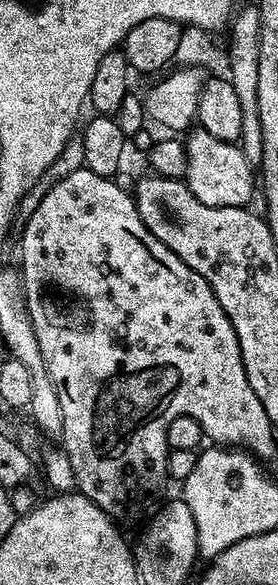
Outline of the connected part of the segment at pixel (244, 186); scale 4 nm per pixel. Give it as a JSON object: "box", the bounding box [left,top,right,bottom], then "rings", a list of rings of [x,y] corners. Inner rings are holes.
{"box":[184,129,256,207],"rings":[[[194,129],[185,136],[186,173],[184,182],[204,205],[213,207],[246,207],[249,199],[256,195],[256,167],[244,157],[238,143],[220,141],[212,133]]]}

